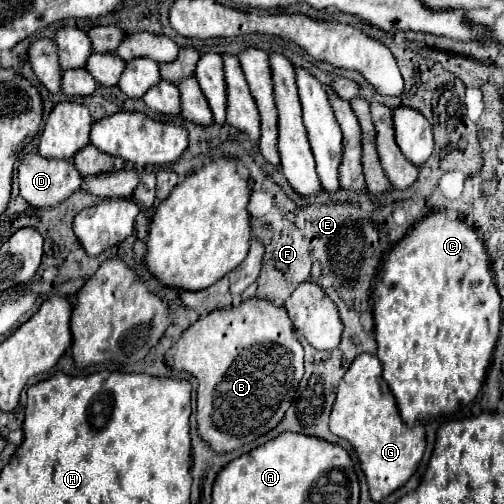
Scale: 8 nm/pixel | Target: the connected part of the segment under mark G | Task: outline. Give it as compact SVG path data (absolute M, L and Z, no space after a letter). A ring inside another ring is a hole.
M360 354L340 380L330 414L330 432L348 440L358 452L370 496L376 502L408 482L426 450L424 426L418 422L410 428L402 422L394 396L382 380L382 364L374 354Z

